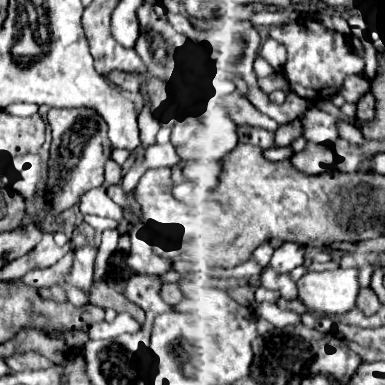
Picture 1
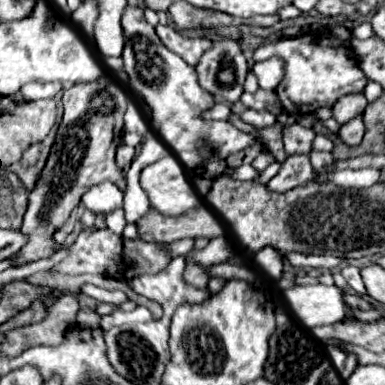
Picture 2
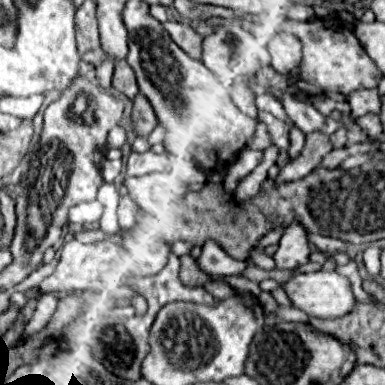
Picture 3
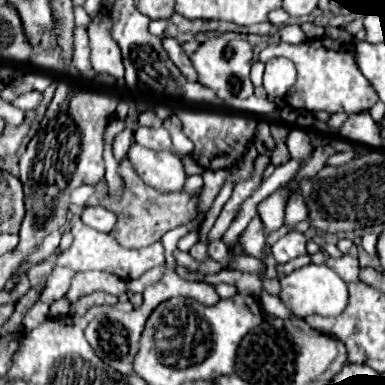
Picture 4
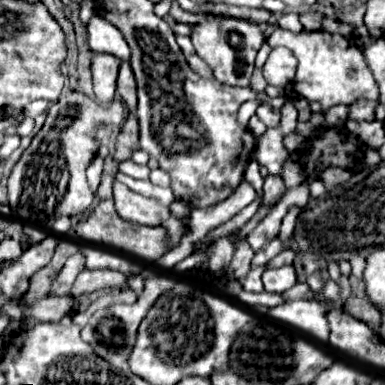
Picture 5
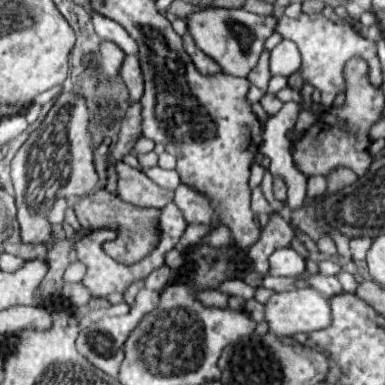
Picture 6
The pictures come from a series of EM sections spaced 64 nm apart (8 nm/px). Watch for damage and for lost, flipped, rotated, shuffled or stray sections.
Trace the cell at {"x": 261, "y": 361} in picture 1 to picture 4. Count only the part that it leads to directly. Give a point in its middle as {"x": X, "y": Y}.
{"x": 277, "y": 358}

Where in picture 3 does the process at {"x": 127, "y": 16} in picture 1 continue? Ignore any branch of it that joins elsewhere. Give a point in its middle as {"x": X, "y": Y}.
{"x": 111, "y": 4}

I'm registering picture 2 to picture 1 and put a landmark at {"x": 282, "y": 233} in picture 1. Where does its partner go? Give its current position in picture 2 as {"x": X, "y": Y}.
{"x": 254, "y": 244}

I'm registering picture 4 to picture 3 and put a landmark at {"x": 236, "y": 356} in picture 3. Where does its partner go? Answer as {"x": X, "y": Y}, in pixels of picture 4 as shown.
{"x": 234, "y": 355}

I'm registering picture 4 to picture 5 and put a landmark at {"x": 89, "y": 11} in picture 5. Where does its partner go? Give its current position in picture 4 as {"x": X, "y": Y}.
{"x": 86, "y": 25}

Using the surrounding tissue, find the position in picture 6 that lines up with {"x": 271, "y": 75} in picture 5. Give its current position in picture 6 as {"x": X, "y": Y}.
{"x": 275, "y": 66}

